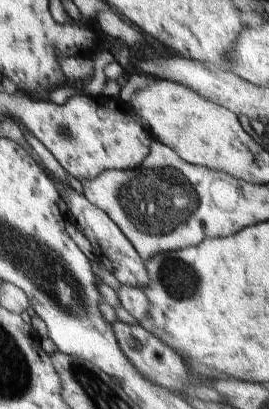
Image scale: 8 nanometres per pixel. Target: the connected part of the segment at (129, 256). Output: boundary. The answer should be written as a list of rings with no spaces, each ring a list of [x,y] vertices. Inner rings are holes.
[[[24,148],[24,152],[26,152],[28,158],[44,172],[44,176],[52,182],[52,186],[54,186],[54,190],[58,192],[60,200],[64,200],[64,204],[66,204],[66,218],[68,218],[70,224],[72,224],[78,232],[82,232],[82,236],[90,242],[92,254],[96,256],[98,262],[104,264],[104,268],[116,278],[116,282],[118,282],[118,284],[128,284],[128,286],[134,286],[134,288],[146,284],[148,276],[146,276],[146,272],[144,272],[142,260],[138,258],[138,254],[136,254],[136,250],[130,246],[130,242],[122,236],[122,232],[116,228],[116,224],[114,224],[102,210],[94,208],[94,206],[92,206],[82,194],[78,194],[72,186],[68,186],[66,182],[62,182],[60,178],[56,178],[56,176],[44,166],[44,162],[42,162],[38,156],[34,156],[34,154],[32,154],[30,150],[26,150],[26,148]]]

